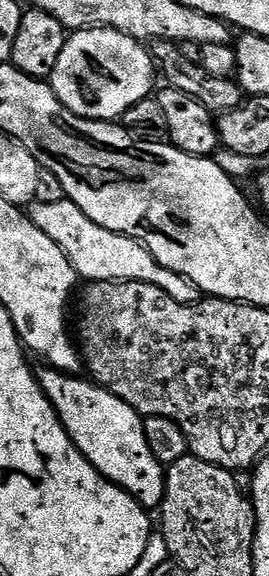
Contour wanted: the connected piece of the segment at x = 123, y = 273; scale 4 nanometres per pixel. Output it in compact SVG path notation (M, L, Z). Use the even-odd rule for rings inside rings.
M65 198L58 205L42 205L33 202L26 214L34 226L42 229L50 241L54 241L56 250L65 255L77 276L84 281L127 281L129 283L149 283L162 289L174 301L179 303L199 303L202 293L193 283L188 282L183 274L171 271L168 267L156 263L157 256L149 251L143 243L114 233L94 221L81 204Z

